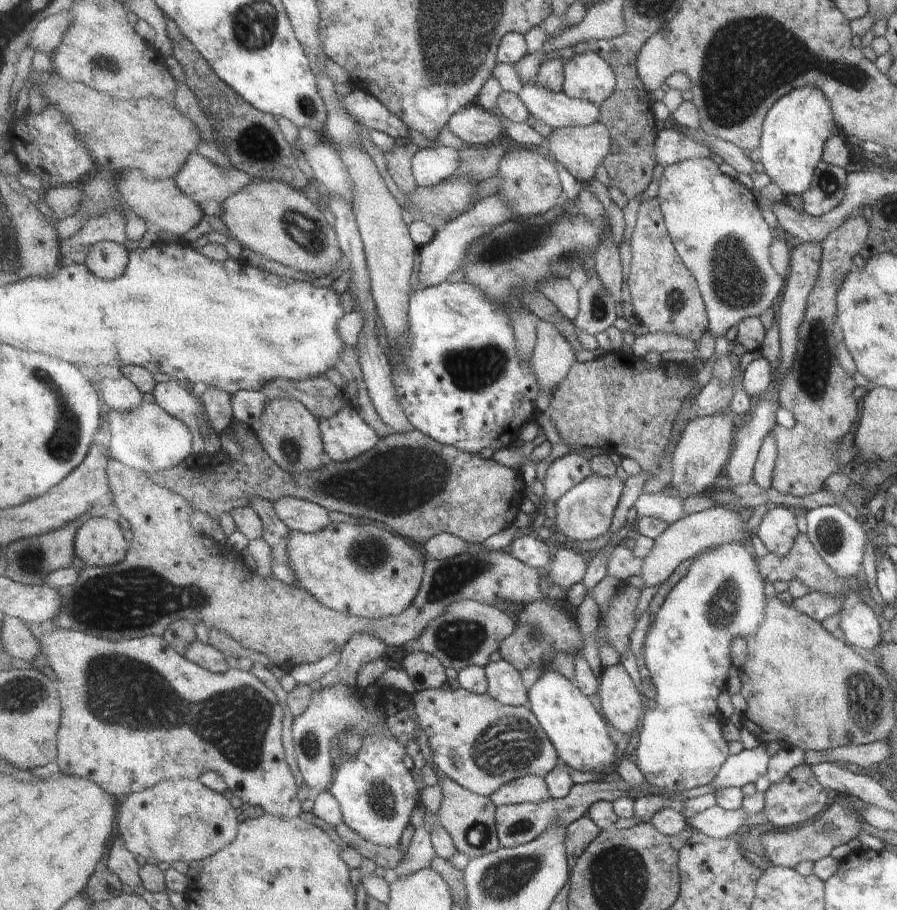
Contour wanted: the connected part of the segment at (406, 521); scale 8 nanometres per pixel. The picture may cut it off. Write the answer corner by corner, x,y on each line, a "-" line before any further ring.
233,421
230,427
242,448
240,456
233,459
225,452
201,457
193,455
187,462
174,469
157,471
152,479
157,484
183,495
194,510
207,511
217,516
221,512
231,512
237,507
249,506
254,496
266,498
272,503
283,497
297,497
320,504
329,511
364,518
367,522
384,522
398,535
411,538
423,546
430,538
445,532
453,533
468,543
485,544
494,534
515,524
520,496
528,490
519,470
501,465
491,458
479,458
477,455
444,445
417,429
407,434
394,432
387,435
379,440
375,448
349,462
336,463
326,455
319,471
290,473
283,470
270,454
267,454
253,428
237,421

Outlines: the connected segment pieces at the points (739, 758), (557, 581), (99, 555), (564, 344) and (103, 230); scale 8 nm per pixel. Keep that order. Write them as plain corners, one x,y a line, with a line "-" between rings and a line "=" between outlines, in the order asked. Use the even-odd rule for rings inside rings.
763,743
756,748
742,749
738,754
727,756
712,780
713,792
725,787
739,789
745,784
754,784
759,776
766,773
769,757
=
574,547
554,550
552,564
546,572
554,585
566,588
568,592
585,578
588,559
589,555
=
107,517
83,520
76,538
76,555
91,567
119,564
126,559
131,545
123,531
119,521
=
551,319
535,320
538,333
532,356
540,394
543,391
553,394
567,378
575,363
575,345
=
115,209
91,216
75,236
70,239
60,239
62,261
67,263
85,262
91,247
101,241
125,244
127,242
125,226
130,221

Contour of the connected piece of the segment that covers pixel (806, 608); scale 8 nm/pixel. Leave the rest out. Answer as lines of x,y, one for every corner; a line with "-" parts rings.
819,592
803,594
801,598
794,598
791,607
817,622
839,614
840,606
844,602
844,595
836,595
837,598
829,598

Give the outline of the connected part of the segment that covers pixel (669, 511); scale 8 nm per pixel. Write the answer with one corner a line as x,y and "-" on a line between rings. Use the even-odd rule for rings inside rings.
641,493
634,504
639,517
657,517
670,525
691,515
685,506
685,496
664,496
658,493

